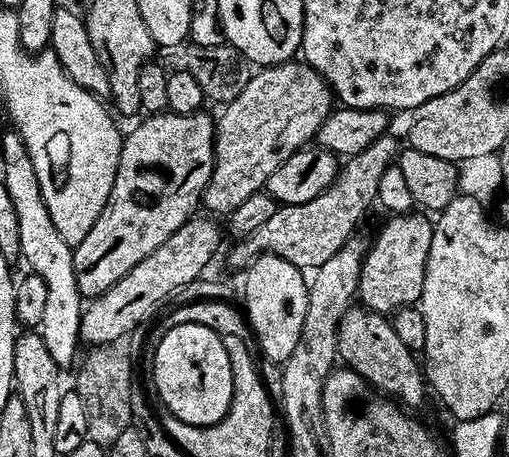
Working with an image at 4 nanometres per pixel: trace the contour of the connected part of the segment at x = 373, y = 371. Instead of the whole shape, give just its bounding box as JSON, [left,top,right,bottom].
[337,306,427,410]

